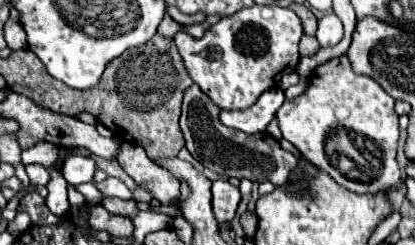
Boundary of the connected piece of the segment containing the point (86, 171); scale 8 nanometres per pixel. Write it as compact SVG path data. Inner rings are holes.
M68 156L64 162L64 178L68 184L76 186L82 182L92 182L94 178L94 170L96 164L92 158L84 158L84 156Z

